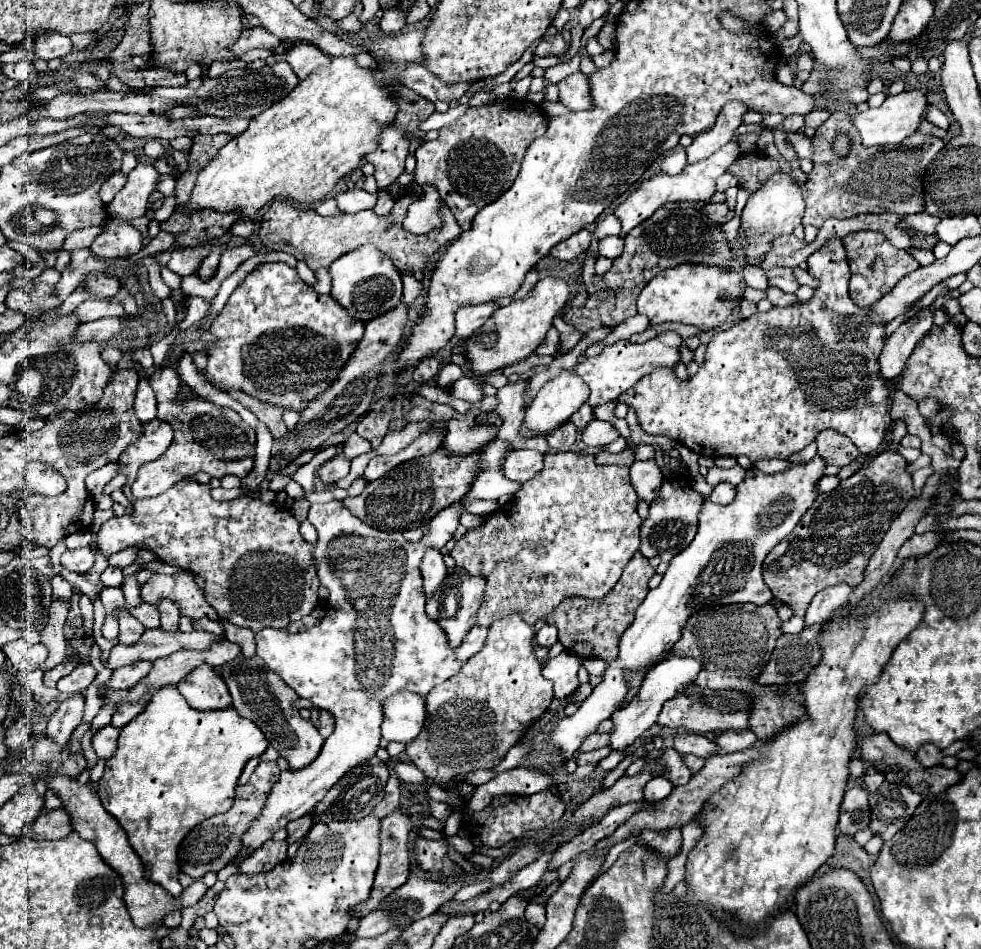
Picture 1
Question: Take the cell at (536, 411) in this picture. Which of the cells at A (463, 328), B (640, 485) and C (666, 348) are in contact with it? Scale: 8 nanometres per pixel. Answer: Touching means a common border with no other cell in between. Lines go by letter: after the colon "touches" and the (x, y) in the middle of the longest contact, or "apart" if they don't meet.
A: apart
B: apart
C: touches (584, 382)

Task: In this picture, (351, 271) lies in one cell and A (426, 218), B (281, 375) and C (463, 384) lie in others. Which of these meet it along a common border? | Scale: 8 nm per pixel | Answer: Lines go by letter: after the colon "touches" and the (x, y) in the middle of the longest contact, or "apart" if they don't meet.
A: apart
B: touches (346, 309)
C: apart

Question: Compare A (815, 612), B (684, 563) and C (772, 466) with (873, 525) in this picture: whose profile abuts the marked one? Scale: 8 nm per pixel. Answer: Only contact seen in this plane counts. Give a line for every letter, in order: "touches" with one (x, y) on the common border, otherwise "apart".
A: touches (822, 590)
B: touches (780, 542)
C: apart

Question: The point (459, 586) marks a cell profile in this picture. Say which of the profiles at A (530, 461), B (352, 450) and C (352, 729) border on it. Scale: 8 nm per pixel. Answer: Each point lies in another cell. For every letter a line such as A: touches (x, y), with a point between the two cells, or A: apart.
A: apart
B: apart
C: touches (447, 638)

